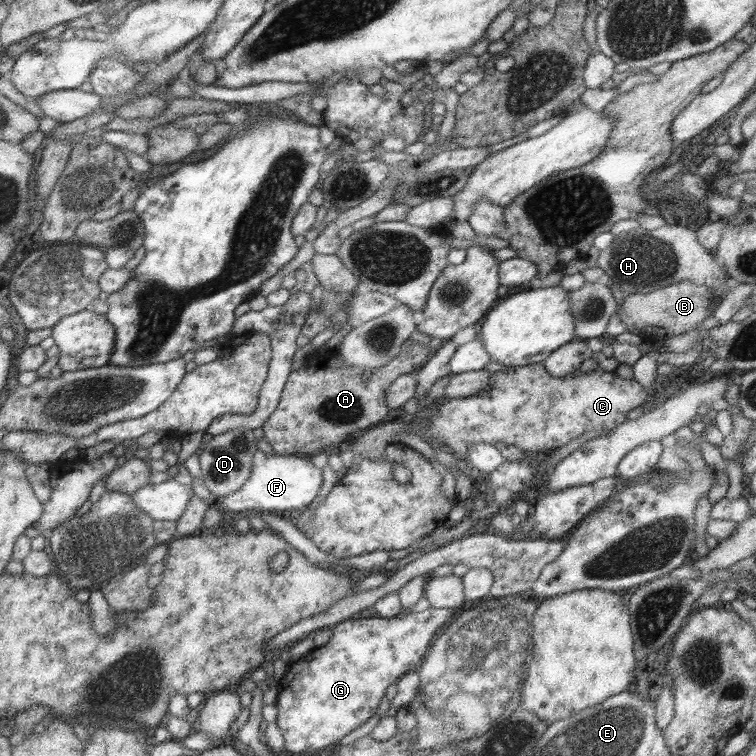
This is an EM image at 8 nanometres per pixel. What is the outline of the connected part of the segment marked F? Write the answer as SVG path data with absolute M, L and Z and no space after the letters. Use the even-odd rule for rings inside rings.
M257 449L252 456L251 473L235 492L216 501L228 519L238 516L243 510L291 510L297 514L317 496L321 488L321 469L317 468L306 456L267 454Z

